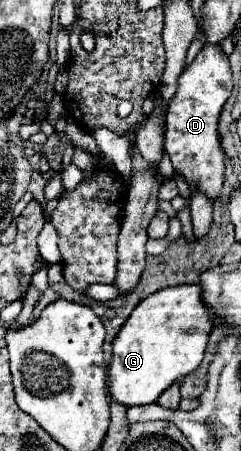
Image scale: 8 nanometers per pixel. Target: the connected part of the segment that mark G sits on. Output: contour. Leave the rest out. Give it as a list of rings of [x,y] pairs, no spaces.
[[[175,285],[145,297],[113,341],[109,393],[123,405],[149,405],[175,381],[195,371],[205,353],[215,313],[201,297],[201,285]]]

